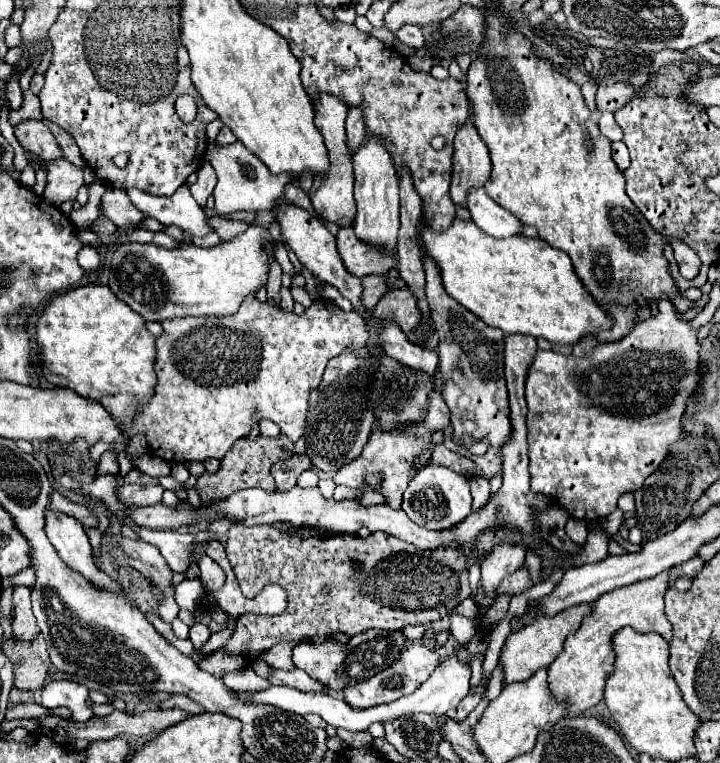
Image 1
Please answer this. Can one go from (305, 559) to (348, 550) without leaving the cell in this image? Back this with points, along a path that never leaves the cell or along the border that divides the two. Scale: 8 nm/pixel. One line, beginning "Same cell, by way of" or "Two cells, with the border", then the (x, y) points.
Same cell, by way of (307, 544), (334, 544)

